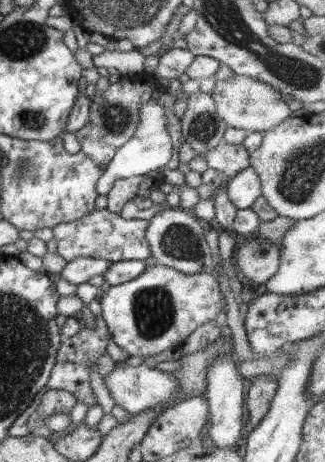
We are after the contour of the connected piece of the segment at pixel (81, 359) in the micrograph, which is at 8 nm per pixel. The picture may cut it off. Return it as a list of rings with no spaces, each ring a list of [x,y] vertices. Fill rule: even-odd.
[[[101,316],[96,317],[96,329],[89,329],[89,327],[86,327],[83,323],[83,327],[79,333],[62,341],[61,348],[58,350],[56,356],[54,369],[50,374],[49,382],[43,390],[66,390],[72,393],[77,401],[88,404],[89,409],[97,404],[97,400],[95,399],[89,382],[88,366],[90,363],[95,363],[97,365],[97,361],[99,361],[101,354],[106,352],[109,339],[110,333],[106,322]]]

